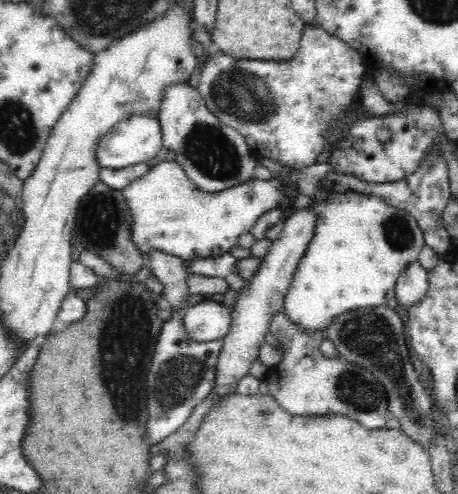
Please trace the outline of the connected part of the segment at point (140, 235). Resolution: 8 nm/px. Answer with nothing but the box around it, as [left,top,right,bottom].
[122,161,285,259]

